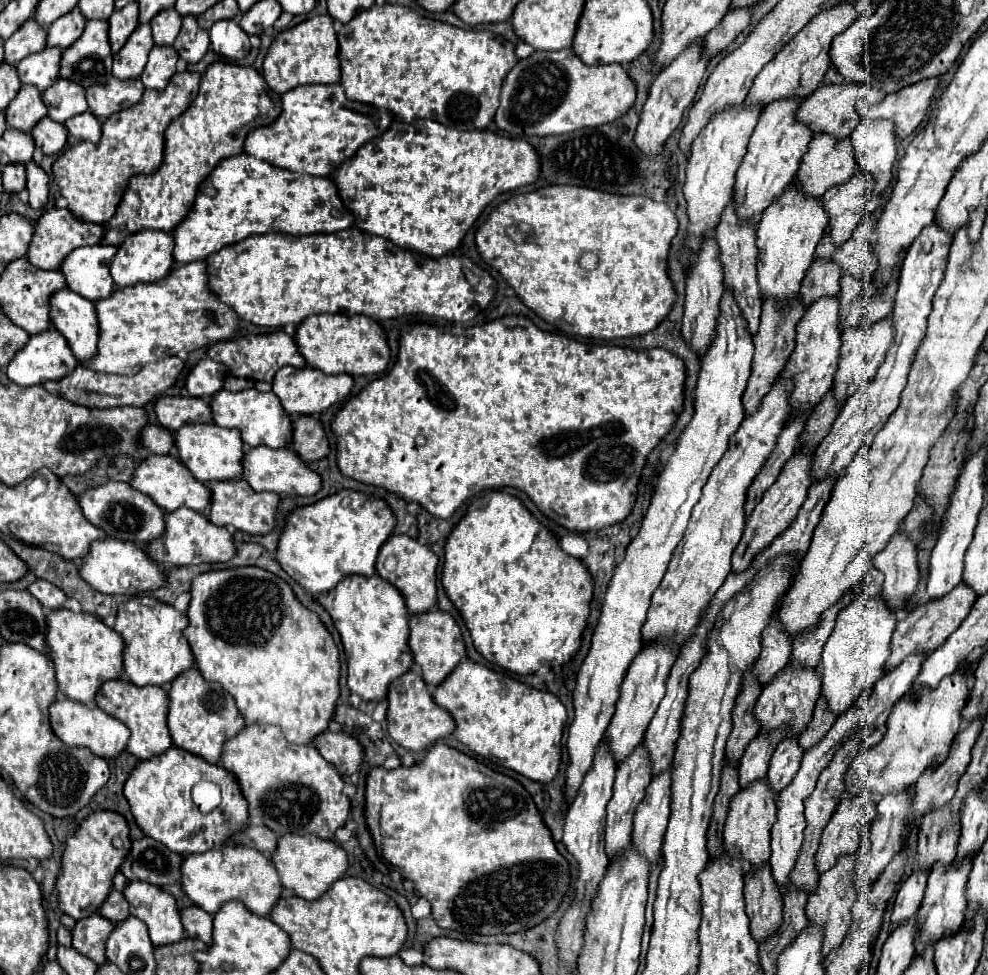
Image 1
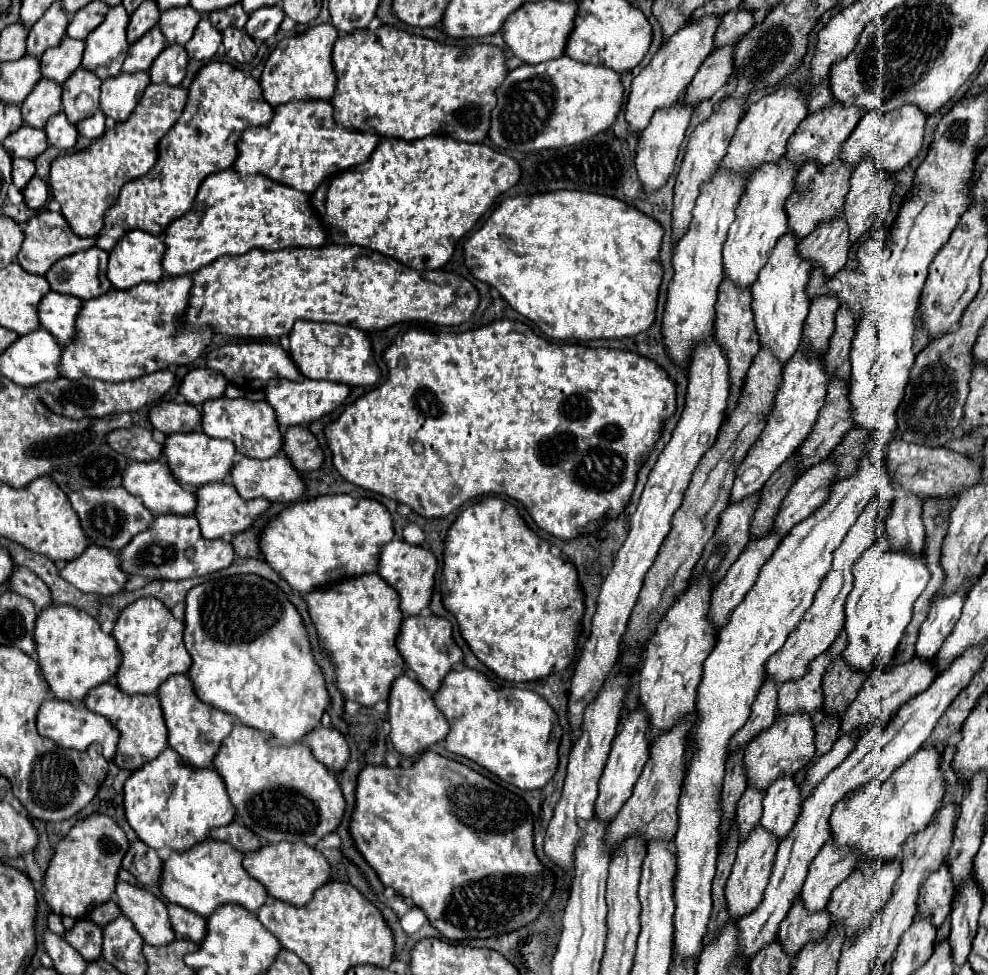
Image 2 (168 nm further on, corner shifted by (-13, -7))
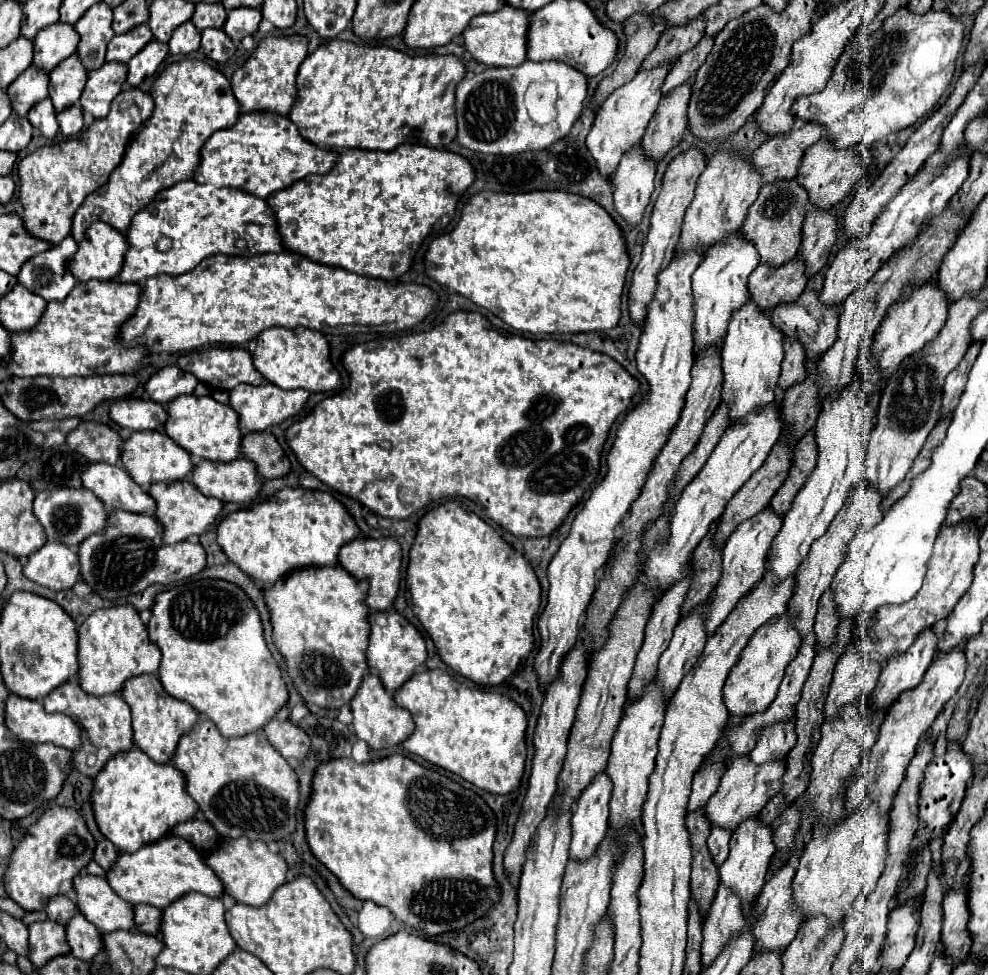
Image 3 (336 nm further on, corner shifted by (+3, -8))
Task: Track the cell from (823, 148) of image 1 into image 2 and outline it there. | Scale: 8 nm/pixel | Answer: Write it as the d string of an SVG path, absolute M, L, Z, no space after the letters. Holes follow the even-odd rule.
M840 159L828 165L816 165L812 161L800 165L794 177L794 191L784 203L784 213L788 217L788 229L796 239L804 239L820 221L834 219L844 203L844 195L848 193L848 181L852 175L852 167L844 165Z

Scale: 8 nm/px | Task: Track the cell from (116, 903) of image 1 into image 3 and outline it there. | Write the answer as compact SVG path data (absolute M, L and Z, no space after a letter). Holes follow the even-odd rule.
M68 896L52 898L52 900L46 904L46 910L44 910L44 912L48 914L50 920L56 920L56 922L60 922L60 924L68 924L72 916L80 914L78 904L76 904L72 898L68 898Z

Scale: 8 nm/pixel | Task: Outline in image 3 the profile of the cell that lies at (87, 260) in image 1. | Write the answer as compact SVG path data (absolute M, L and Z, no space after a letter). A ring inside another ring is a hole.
M68 236L44 254L30 258L16 276L18 282L30 292L42 296L46 302L64 300L78 282L68 268L76 250L76 240Z

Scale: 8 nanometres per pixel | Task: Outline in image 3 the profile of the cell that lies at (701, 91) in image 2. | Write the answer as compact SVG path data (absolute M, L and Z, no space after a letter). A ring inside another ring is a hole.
M694 76L662 96L658 110L654 112L642 138L644 152L654 160L662 160L664 154L682 140L682 134L688 126L686 110L692 96L692 84Z

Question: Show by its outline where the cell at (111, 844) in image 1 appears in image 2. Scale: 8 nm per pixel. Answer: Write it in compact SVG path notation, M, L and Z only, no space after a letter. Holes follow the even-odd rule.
M102 813L86 815L56 845L50 865L44 873L42 899L56 915L68 915L72 919L86 917L92 907L112 897L118 869L126 851L128 851L126 835L108 815Z

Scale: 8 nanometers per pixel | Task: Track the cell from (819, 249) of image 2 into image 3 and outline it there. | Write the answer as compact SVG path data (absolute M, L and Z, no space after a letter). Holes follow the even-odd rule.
M796 256L778 268L764 262L758 264L748 278L748 288L760 308L772 310L780 302L796 302L806 282L806 266L802 258Z

